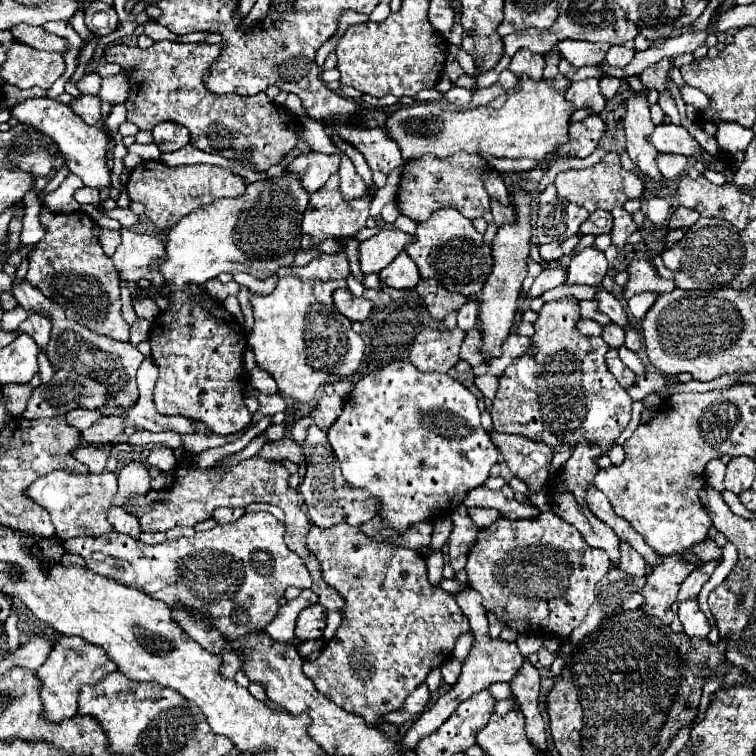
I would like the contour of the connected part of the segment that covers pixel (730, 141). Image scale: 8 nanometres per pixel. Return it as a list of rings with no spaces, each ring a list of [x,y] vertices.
[[[714,121],[716,125],[716,143],[722,155],[734,155],[738,151],[746,151],[748,143],[754,139],[754,131],[744,128],[735,122]]]

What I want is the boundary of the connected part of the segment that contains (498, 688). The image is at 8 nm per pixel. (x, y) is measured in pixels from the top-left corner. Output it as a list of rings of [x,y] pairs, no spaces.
[[[492,683],[488,687],[488,691],[490,691],[490,695],[494,695],[494,699],[512,699],[512,701],[516,701],[508,683]]]

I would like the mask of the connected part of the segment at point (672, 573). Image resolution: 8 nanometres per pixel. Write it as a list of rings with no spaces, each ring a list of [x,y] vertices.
[[[668,555],[664,557],[664,563],[654,567],[654,571],[646,577],[646,585],[642,591],[644,603],[642,603],[642,611],[646,611],[646,615],[650,617],[658,617],[664,623],[670,623],[674,613],[672,613],[672,603],[676,601],[680,583],[694,571],[696,567],[696,559],[690,555],[690,563],[678,559],[682,557],[678,555]]]

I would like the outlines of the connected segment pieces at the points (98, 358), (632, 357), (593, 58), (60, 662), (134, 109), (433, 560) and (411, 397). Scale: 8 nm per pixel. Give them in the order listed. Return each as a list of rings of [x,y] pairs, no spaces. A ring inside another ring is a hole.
[[[14,279],[14,289],[12,289],[14,299],[18,301],[20,307],[26,307],[26,311],[48,315],[52,321],[52,335],[48,343],[48,357],[54,369],[70,369],[78,371],[80,375],[86,375],[102,385],[106,385],[110,393],[110,401],[118,409],[130,409],[138,401],[138,385],[136,385],[136,371],[144,361],[144,355],[136,349],[132,343],[122,343],[116,339],[108,339],[106,335],[98,335],[90,331],[88,327],[82,327],[76,321],[66,319],[62,307],[54,303],[52,299],[44,297],[36,287],[32,287],[28,281],[18,281]]]
[[[620,347],[618,353],[620,353],[622,363],[624,363],[628,369],[632,369],[636,375],[644,375],[644,373],[646,373],[646,367],[644,367],[642,359],[640,359],[634,351],[630,351],[630,349],[626,349],[626,347]]]
[[[562,41],[562,43],[556,43],[556,49],[574,67],[584,67],[584,65],[602,63],[610,45],[608,43],[590,43],[590,41]]]
[[[60,637],[56,645],[52,647],[46,663],[36,671],[36,677],[40,681],[40,699],[42,699],[42,717],[52,723],[60,723],[64,719],[70,719],[76,715],[78,709],[78,691],[82,685],[96,685],[106,675],[116,671],[116,665],[108,659],[108,655],[84,639],[78,637]]]
[[[156,41],[150,49],[130,47],[124,43],[108,45],[104,49],[104,61],[106,63],[118,63],[128,73],[130,83],[130,95],[126,99],[128,109],[128,121],[134,123],[138,129],[152,129],[154,125],[162,121],[172,121],[178,125],[184,125],[190,131],[190,145],[206,151],[206,153],[220,153],[226,159],[234,159],[238,153],[252,151],[254,155],[248,159],[250,165],[256,171],[266,171],[272,165],[278,165],[290,149],[294,149],[298,135],[296,135],[296,121],[272,103],[272,99],[266,93],[258,93],[254,97],[242,97],[242,95],[216,95],[212,91],[206,91],[206,71],[216,63],[218,55],[222,51],[222,43],[208,45],[208,43],[176,43],[176,41]]]
[[[428,551],[426,567],[428,567],[430,583],[434,583],[434,587],[440,587],[440,583],[442,583],[442,569],[444,569],[442,553],[440,551]]]
[[[404,361],[376,369],[356,383],[344,401],[342,415],[328,429],[328,441],[340,461],[346,483],[370,491],[378,499],[378,517],[384,527],[404,533],[414,523],[432,521],[438,515],[450,513],[472,489],[484,485],[492,465],[498,463],[498,451],[490,441],[490,433],[480,425],[480,409],[476,403],[478,399],[446,373],[422,373]]]

